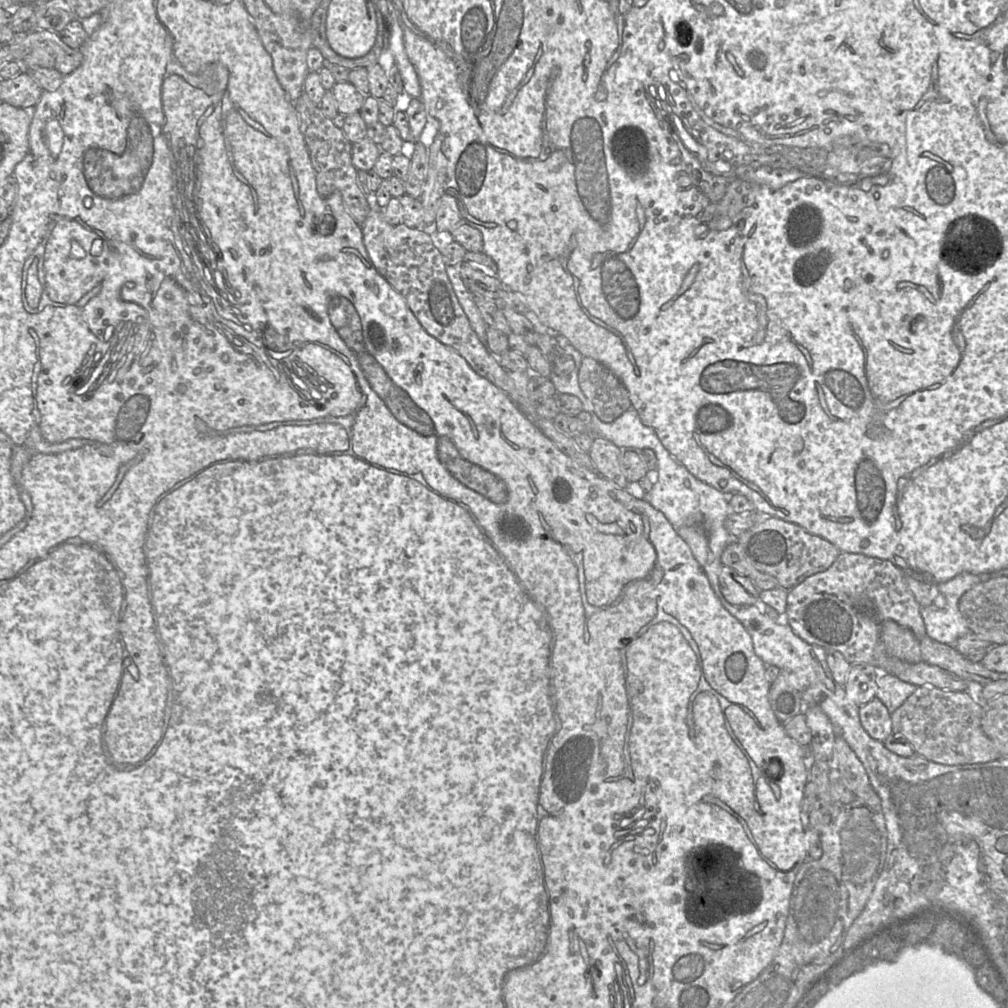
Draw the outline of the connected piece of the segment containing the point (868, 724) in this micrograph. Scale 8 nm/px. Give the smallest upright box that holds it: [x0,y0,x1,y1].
[859,697,893,742]

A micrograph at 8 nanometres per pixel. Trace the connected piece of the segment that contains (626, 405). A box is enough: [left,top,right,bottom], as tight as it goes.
[578,356,632,423]

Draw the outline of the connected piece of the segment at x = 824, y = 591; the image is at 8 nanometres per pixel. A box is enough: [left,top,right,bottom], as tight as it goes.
[786,552,968,691]

